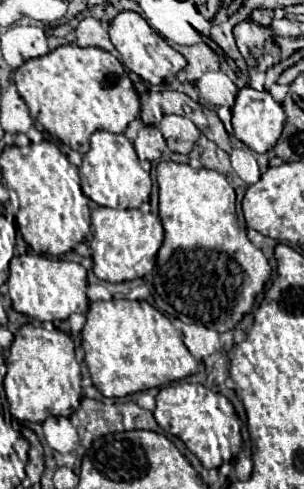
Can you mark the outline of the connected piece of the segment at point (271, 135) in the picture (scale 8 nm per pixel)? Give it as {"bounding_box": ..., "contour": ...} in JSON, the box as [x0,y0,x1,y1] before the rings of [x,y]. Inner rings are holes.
{"bounding_box":[232,87,284,153],"contour":[[[244,87],[236,95],[236,103],[232,107],[232,127],[234,127],[234,137],[240,139],[246,147],[250,147],[256,153],[266,153],[276,145],[280,139],[282,127],[284,127],[284,109],[280,103],[272,99],[268,91],[256,91],[252,87]]]}

